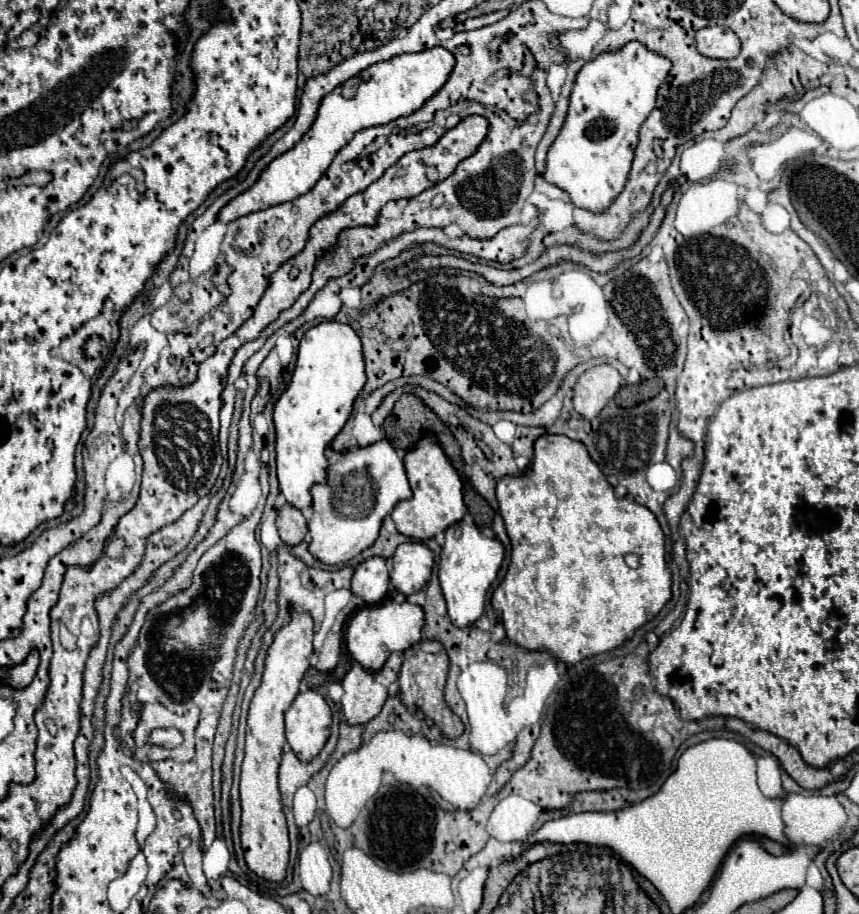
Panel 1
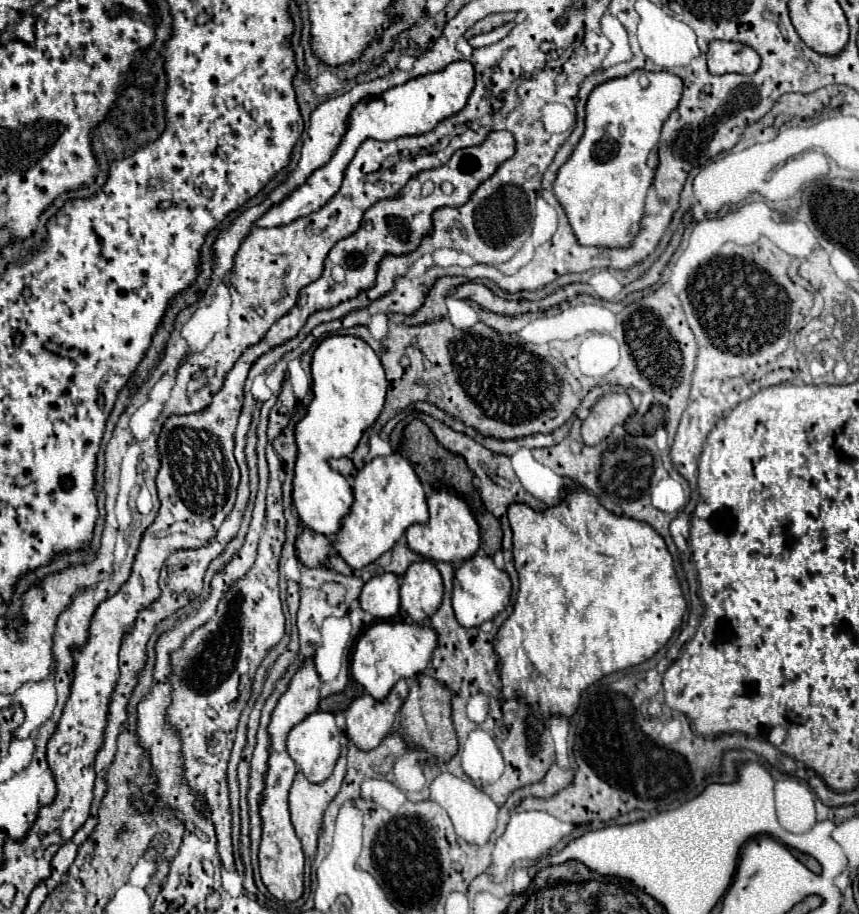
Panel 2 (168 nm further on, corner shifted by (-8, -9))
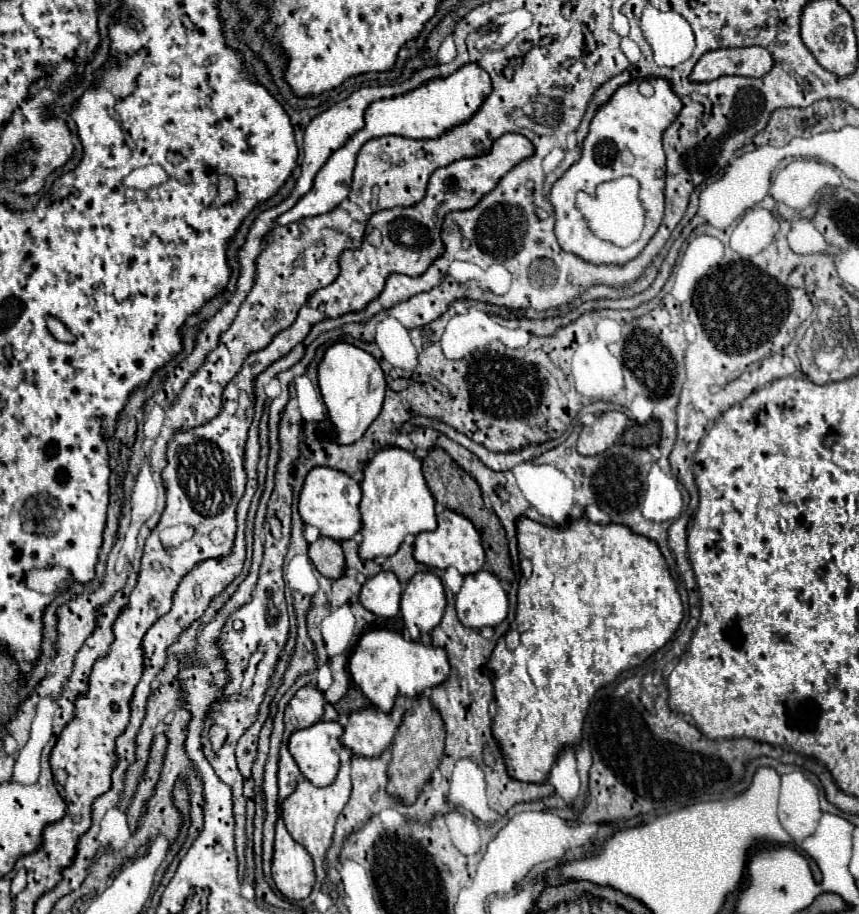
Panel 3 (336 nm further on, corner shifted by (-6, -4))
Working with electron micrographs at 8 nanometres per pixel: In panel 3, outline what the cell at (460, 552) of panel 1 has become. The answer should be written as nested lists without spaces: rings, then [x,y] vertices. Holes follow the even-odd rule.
[[[489,571],[467,575],[455,599],[459,621],[475,631],[503,623],[509,611],[507,593],[501,581]]]

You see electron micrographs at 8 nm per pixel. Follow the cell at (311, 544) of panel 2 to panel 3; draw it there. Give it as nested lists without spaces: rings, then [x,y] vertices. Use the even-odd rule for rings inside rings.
[[[321,537],[313,545],[309,545],[309,559],[317,567],[317,571],[329,579],[339,579],[345,573],[343,549],[329,537]]]

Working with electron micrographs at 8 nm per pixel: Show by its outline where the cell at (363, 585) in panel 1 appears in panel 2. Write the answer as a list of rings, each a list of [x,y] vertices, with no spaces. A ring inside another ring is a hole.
[[[391,572],[377,574],[365,582],[361,596],[361,608],[373,614],[377,620],[389,620],[399,610],[399,578]]]

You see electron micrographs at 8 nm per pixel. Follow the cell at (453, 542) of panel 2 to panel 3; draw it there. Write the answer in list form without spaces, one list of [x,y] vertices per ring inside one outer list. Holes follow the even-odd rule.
[[[449,509],[439,513],[437,521],[439,521],[437,531],[417,535],[417,541],[413,547],[415,549],[415,561],[419,561],[427,567],[435,567],[435,569],[455,567],[463,577],[471,575],[475,571],[481,571],[483,563],[485,563],[485,551],[481,547],[481,537],[479,537],[477,529],[473,527],[473,523],[465,517],[461,517],[459,513],[449,511]]]

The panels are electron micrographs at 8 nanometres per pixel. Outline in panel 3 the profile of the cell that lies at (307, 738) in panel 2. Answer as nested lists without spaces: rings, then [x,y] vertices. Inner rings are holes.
[[[319,721],[291,735],[289,753],[315,787],[327,787],[335,781],[339,771],[341,735],[343,727],[333,721]]]

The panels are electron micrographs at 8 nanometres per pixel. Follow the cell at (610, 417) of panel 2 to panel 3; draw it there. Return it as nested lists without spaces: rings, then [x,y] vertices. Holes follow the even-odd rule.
[[[619,411],[603,413],[595,419],[593,425],[583,427],[577,441],[577,451],[581,455],[599,455],[611,447],[617,437],[627,429],[629,419]]]

